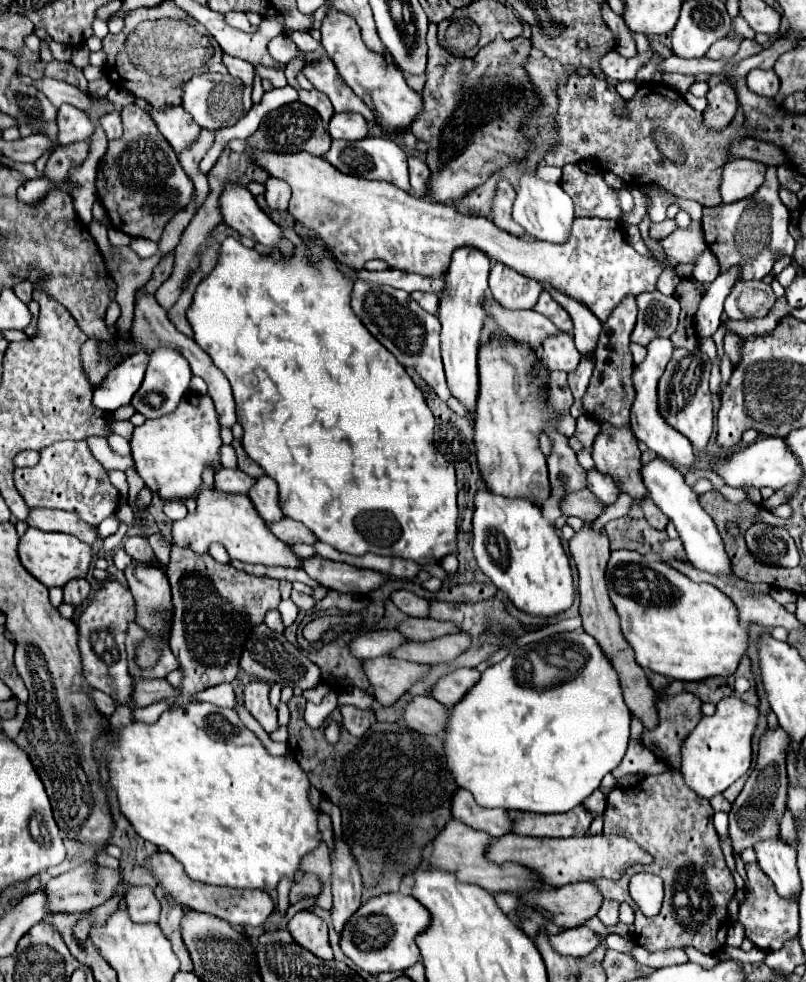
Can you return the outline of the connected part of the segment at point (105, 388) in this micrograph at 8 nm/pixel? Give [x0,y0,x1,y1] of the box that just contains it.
[92,351,148,411]

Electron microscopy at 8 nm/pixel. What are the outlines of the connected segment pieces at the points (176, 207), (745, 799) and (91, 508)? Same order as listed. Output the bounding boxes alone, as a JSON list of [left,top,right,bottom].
[[96,105,194,241],[728,729,788,855],[14,441,120,527]]

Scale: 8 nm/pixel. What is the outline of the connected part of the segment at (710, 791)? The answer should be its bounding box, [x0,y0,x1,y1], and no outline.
[682,697,758,799]

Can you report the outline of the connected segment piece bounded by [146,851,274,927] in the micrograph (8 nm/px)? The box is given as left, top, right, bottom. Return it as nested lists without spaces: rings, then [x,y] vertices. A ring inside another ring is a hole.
[[[160,851],[156,855],[152,855],[146,861],[146,867],[158,877],[158,881],[162,883],[162,887],[184,907],[194,909],[194,911],[202,911],[208,915],[216,915],[232,925],[242,925],[242,927],[258,927],[264,925],[264,921],[268,919],[268,915],[274,909],[274,901],[270,899],[270,895],[266,891],[242,891],[242,889],[232,889],[232,887],[214,887],[214,885],[204,885],[200,881],[192,881],[186,873],[184,867],[180,865],[180,861],[176,861],[168,851]]]

